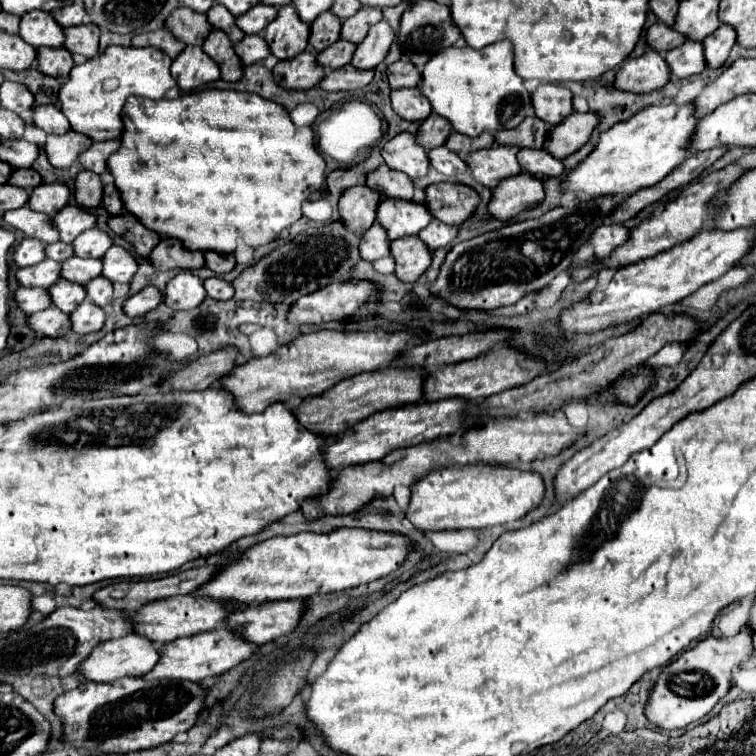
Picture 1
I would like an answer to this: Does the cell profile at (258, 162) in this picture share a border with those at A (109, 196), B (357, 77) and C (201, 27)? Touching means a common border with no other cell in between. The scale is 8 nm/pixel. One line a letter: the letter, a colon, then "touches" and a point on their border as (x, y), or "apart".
A: touches (119, 195)
B: apart
C: apart

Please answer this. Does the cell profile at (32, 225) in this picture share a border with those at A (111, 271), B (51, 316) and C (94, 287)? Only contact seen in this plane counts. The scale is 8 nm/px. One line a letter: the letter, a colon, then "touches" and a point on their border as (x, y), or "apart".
A: apart
B: apart
C: apart

